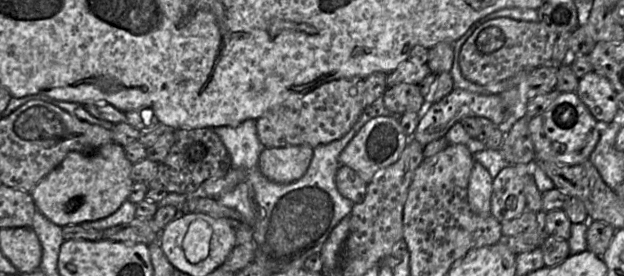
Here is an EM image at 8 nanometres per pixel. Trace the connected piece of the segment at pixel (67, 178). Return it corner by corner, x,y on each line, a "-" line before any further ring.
115,142
89,155
69,152
30,194
37,210
60,227
96,221
114,213
128,199
133,184
131,168
123,147

